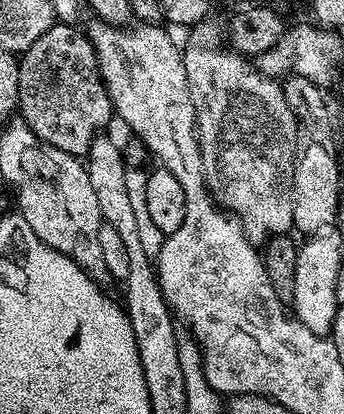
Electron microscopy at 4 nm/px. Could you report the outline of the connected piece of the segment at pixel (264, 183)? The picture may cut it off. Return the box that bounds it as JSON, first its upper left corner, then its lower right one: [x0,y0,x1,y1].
[183,45,298,243]

